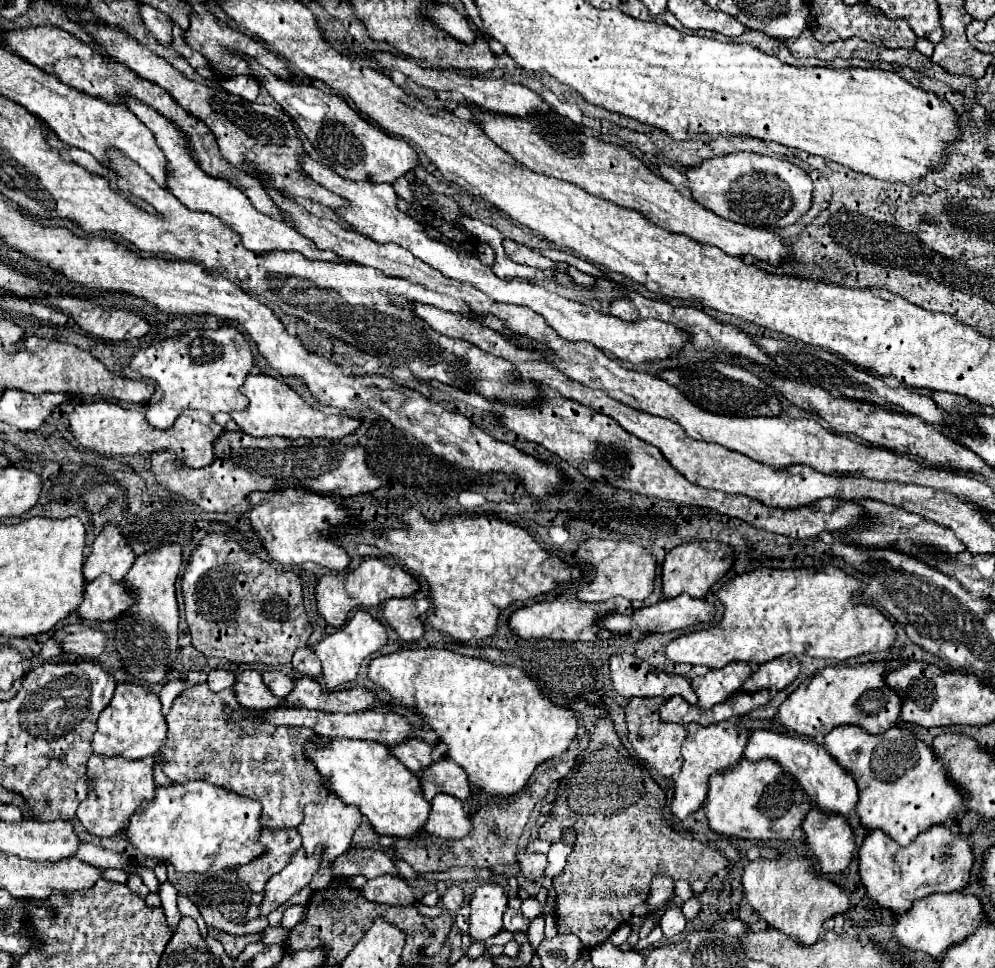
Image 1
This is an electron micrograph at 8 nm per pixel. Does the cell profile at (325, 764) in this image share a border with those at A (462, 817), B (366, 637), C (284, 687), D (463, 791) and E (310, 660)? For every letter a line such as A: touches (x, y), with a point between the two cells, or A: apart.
A: touches (427, 818)
B: apart
C: apart
D: touches (422, 789)
E: apart

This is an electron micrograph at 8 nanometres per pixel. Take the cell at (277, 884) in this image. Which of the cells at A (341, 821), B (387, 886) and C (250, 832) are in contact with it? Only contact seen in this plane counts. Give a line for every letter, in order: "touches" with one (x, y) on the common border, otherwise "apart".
A: touches (313, 852)
B: apart
C: apart

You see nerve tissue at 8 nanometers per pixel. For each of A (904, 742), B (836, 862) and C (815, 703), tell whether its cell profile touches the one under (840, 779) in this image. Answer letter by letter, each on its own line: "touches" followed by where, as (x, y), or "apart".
A: touches (845, 769)
B: touches (829, 812)
C: touches (803, 736)

